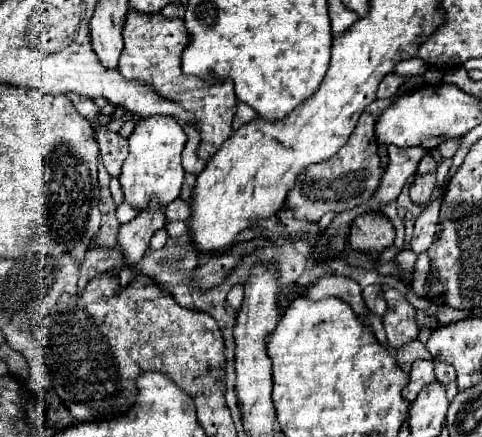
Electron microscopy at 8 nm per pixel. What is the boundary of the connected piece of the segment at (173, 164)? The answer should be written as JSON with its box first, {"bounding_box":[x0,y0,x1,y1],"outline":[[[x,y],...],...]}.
{"bounding_box":[120,115,186,209],"outline":[[[152,115],[140,119],[130,135],[130,153],[122,165],[120,185],[124,191],[124,201],[146,209],[152,197],[158,197],[162,205],[172,203],[180,195],[180,187],[184,181],[184,169],[180,165],[180,155],[186,145],[184,129],[172,119],[164,115]]]}

